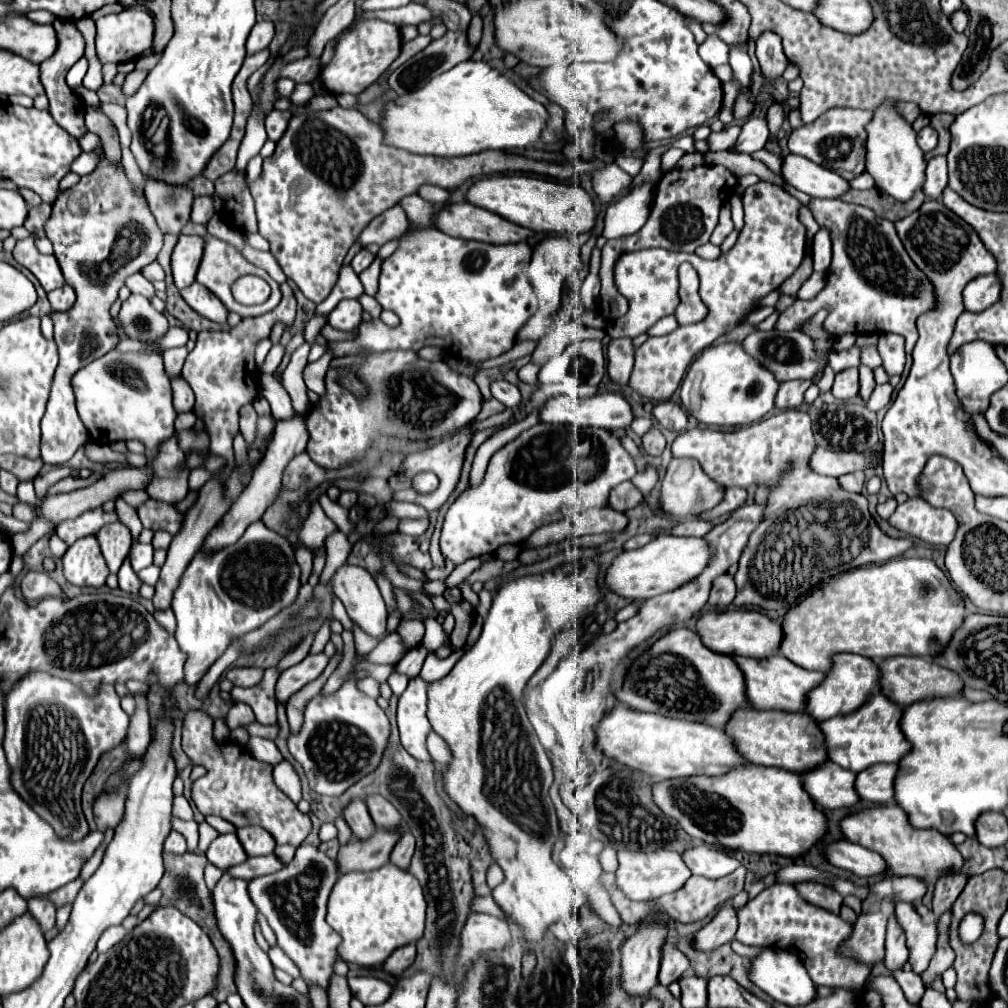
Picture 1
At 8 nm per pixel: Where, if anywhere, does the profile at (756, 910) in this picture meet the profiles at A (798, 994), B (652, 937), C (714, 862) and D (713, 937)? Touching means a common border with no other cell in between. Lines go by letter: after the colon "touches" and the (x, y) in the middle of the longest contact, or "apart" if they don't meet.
A: touches (799, 960)
B: apart
C: apart
D: touches (737, 923)

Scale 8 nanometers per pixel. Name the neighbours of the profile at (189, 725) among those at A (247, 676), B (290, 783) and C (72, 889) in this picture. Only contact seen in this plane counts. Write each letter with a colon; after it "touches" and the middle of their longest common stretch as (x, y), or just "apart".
A: apart
B: touches (280, 788)
C: apart

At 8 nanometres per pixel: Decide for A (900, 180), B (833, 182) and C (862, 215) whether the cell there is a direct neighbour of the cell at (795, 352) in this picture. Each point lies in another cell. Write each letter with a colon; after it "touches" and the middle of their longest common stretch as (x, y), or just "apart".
A: apart
B: apart
C: touches (785, 330)

